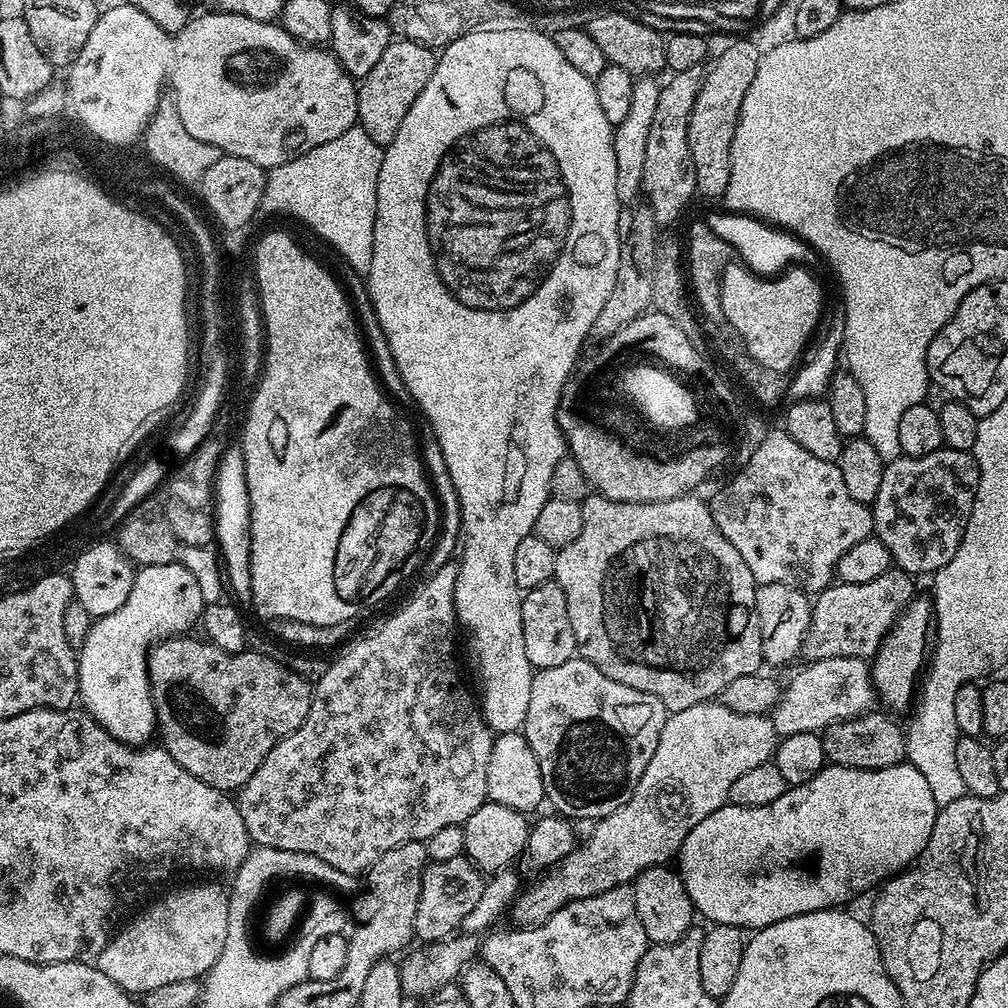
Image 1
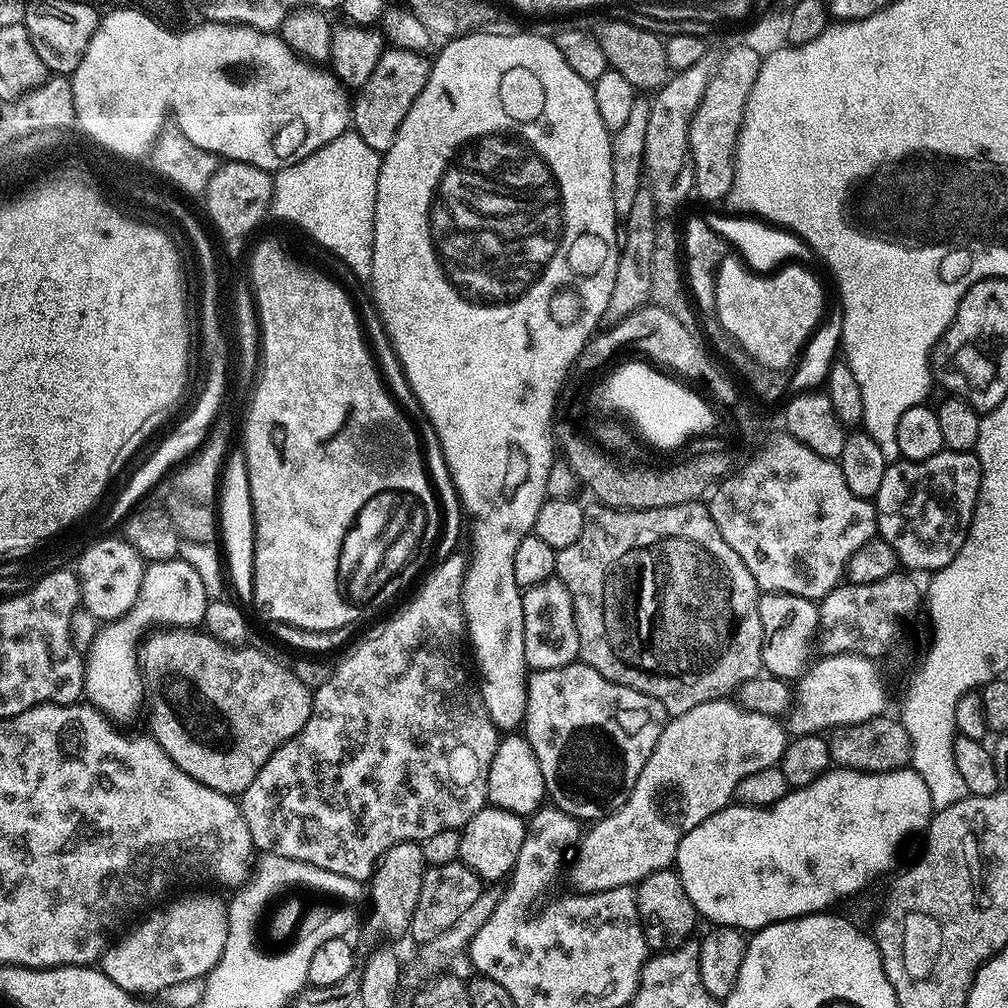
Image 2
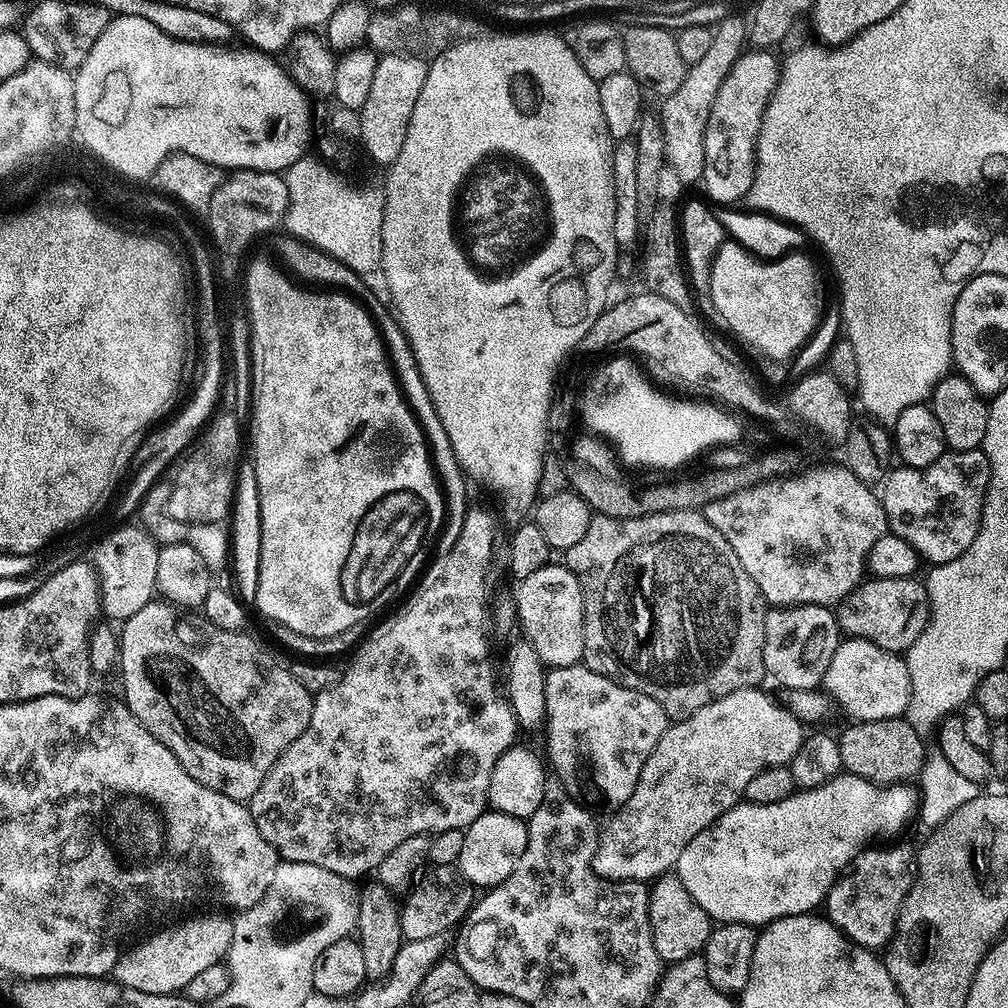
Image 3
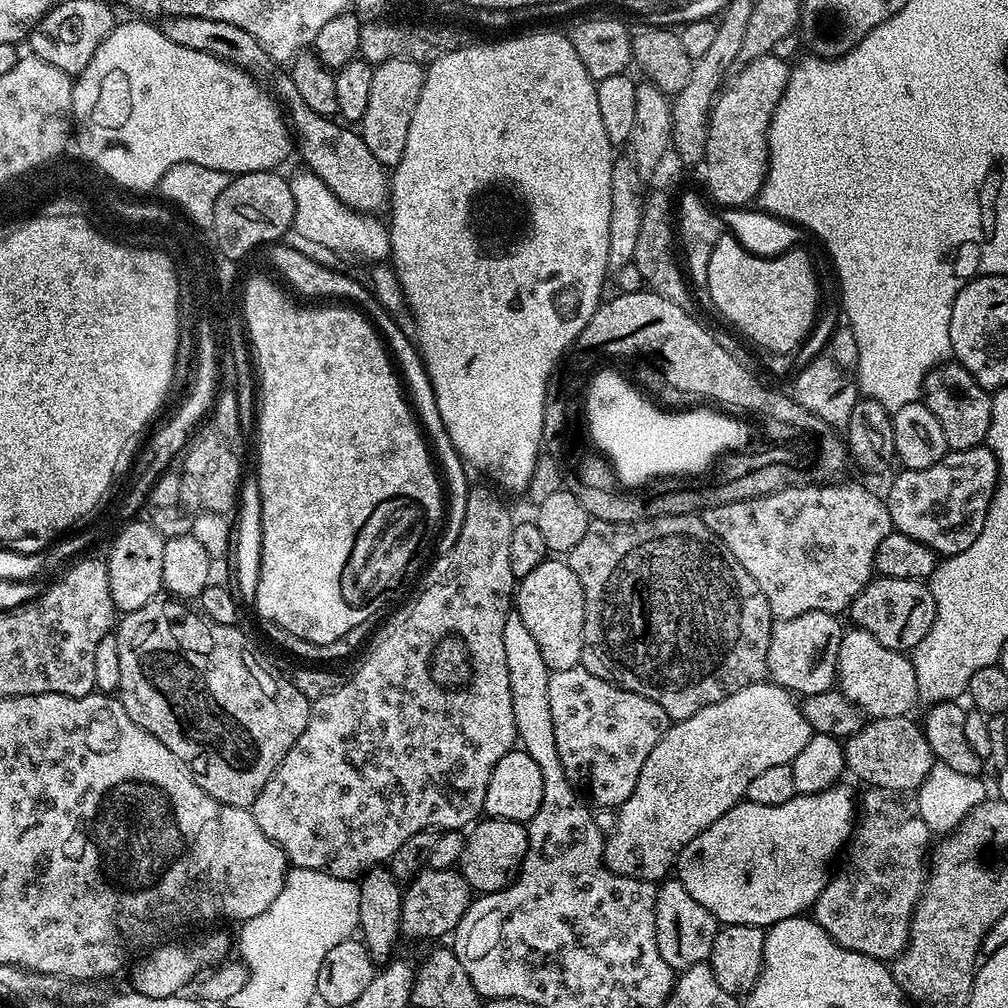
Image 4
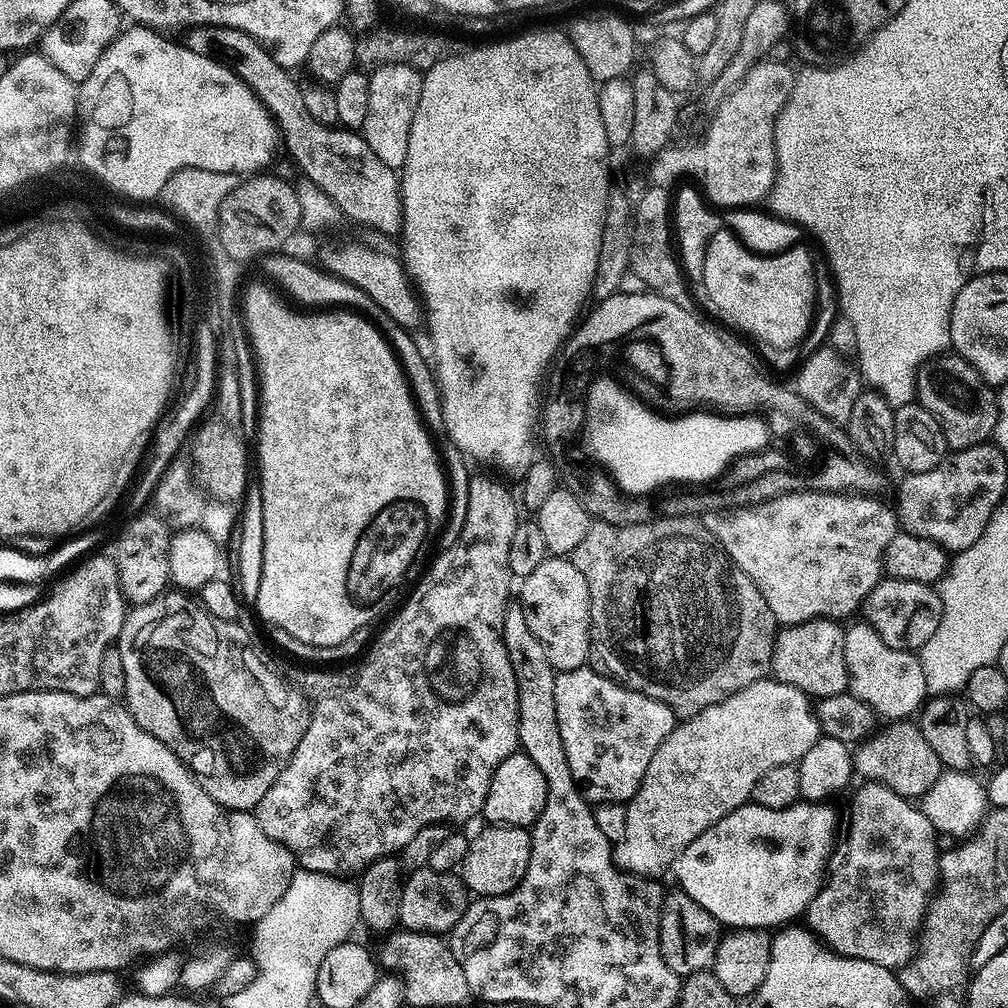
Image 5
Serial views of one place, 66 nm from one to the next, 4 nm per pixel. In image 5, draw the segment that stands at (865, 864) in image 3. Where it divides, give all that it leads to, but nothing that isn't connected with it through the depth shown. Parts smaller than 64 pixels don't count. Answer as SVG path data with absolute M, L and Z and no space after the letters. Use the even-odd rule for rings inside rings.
M877 782L861 783L861 788L852 796L852 805L848 808L848 825L843 825L842 835L837 839L831 856L828 858L826 865L826 879L820 886L819 894L810 902L806 913L806 924L813 936L820 941L821 944L827 946L832 951L837 952L840 956L849 956L850 958L862 958L866 962L874 962L878 966L886 966L893 970L905 968L911 963L918 952L918 941L922 936L922 929L925 923L925 917L928 914L929 907L933 897L938 892L938 885L941 883L940 877L940 853L941 845L936 845L938 833L935 826L930 822L930 818L926 818L923 807L916 808L911 799L907 796L899 796L894 794L894 790L890 790L890 786Z

